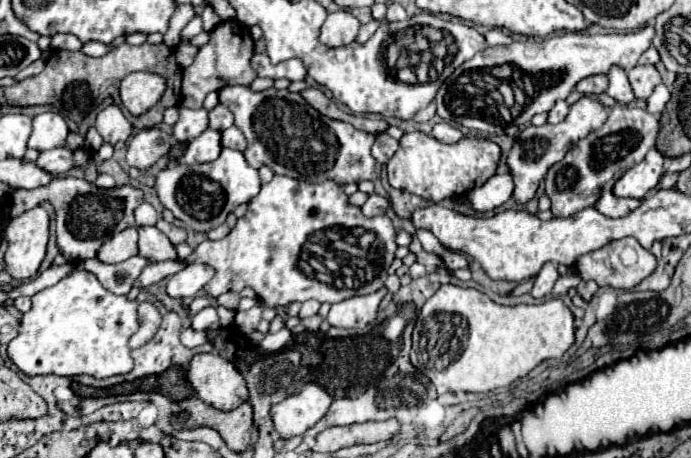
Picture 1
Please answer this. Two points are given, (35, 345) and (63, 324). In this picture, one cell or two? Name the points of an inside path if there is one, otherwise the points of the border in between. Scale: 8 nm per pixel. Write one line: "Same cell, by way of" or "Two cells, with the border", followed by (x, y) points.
Same cell, by way of (48, 334)

